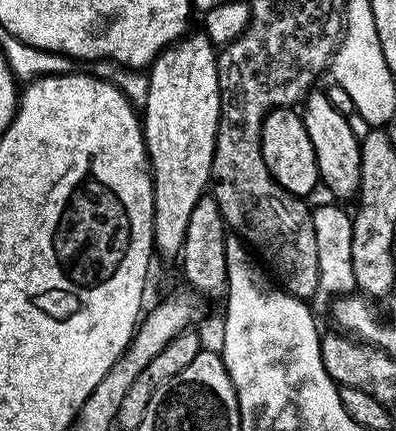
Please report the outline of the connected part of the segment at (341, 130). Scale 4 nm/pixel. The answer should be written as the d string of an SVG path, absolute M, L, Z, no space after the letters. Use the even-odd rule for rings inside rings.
M323 90L307 93L301 104L301 115L309 134L309 142L313 142L322 187L327 187L336 196L332 196L336 201L346 202L350 196L352 199L358 193L361 178L361 140L358 135L355 137L355 132L351 129L352 121L333 110L333 102L329 102L326 91Z

